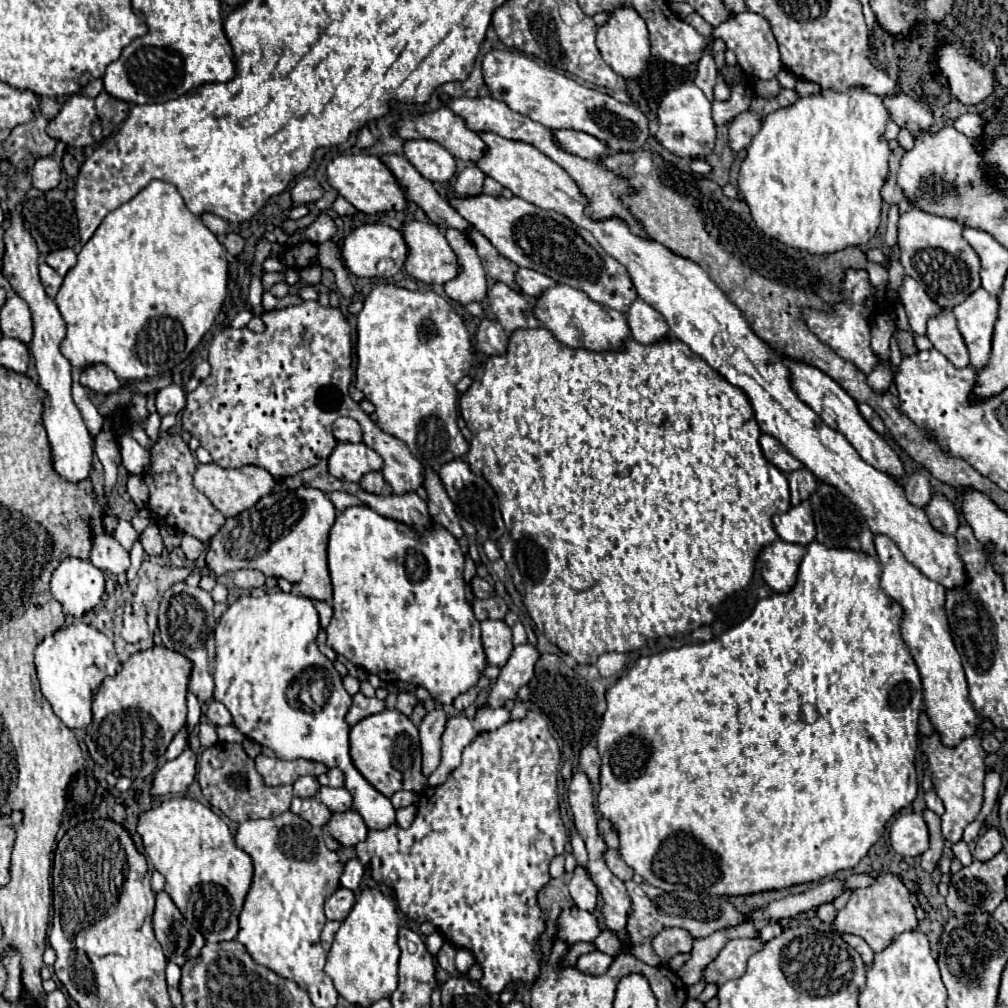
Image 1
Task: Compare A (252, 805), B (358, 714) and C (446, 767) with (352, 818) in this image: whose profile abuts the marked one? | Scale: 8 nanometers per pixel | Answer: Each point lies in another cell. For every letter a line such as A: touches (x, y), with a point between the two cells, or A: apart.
A: apart
B: apart
C: apart

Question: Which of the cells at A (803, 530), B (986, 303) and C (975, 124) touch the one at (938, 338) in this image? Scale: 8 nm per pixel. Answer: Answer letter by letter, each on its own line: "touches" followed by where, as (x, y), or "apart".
A: apart
B: touches (962, 336)
C: apart

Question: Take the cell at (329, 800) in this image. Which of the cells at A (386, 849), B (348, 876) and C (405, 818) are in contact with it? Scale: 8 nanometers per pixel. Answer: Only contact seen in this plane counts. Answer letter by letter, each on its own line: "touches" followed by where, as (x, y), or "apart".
A: apart
B: apart
C: apart

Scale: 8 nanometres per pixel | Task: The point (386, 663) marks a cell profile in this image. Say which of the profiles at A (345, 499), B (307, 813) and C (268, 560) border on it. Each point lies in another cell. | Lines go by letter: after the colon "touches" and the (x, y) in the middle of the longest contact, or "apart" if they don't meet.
A: touches (350, 507)
B: apart
C: touches (326, 559)

